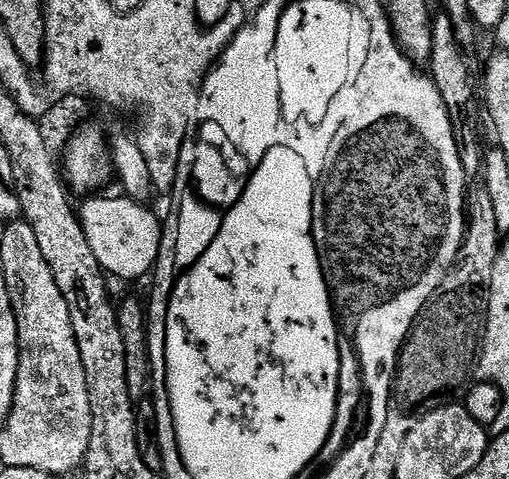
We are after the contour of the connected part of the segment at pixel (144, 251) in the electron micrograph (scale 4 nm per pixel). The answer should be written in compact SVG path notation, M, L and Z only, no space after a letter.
M125 195L115 199L88 198L79 209L79 220L84 237L92 254L108 276L119 277L123 281L137 281L143 278L155 265L161 253L161 223L144 202L137 202Z

